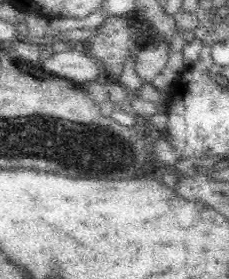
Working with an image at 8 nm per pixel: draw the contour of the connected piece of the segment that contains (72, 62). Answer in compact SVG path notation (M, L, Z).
M70 49L52 55L43 55L38 65L52 75L71 79L84 84L91 81L102 81L107 75L100 73L99 62L85 51Z

